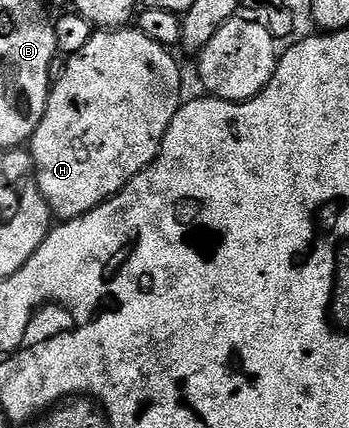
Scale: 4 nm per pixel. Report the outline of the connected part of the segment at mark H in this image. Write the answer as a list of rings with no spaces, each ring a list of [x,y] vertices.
[[[122,28],[120,30],[98,29],[79,48],[77,54],[68,59],[65,71],[61,75],[56,75],[49,91],[49,99],[43,112],[43,120],[35,128],[31,141],[28,143],[27,150],[32,155],[33,169],[36,171],[38,186],[41,194],[47,200],[49,211],[53,213],[54,219],[68,220],[78,218],[87,212],[91,212],[96,206],[101,206],[108,198],[113,198],[126,186],[131,179],[139,172],[143,172],[149,163],[155,160],[155,156],[161,150],[161,141],[171,124],[171,120],[177,114],[177,110],[183,104],[181,98],[181,70],[177,67],[177,62],[173,59],[174,51],[168,46],[155,44],[151,36],[143,36],[143,32],[136,28]]]

